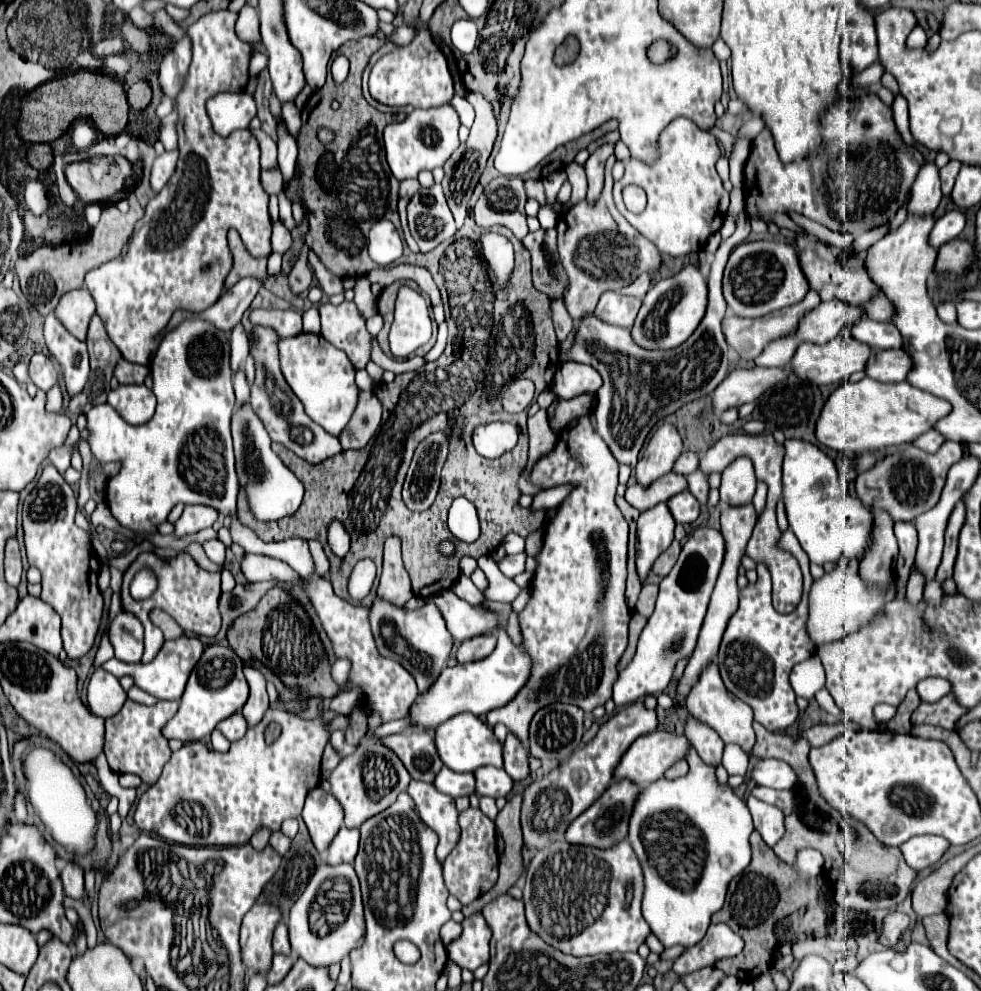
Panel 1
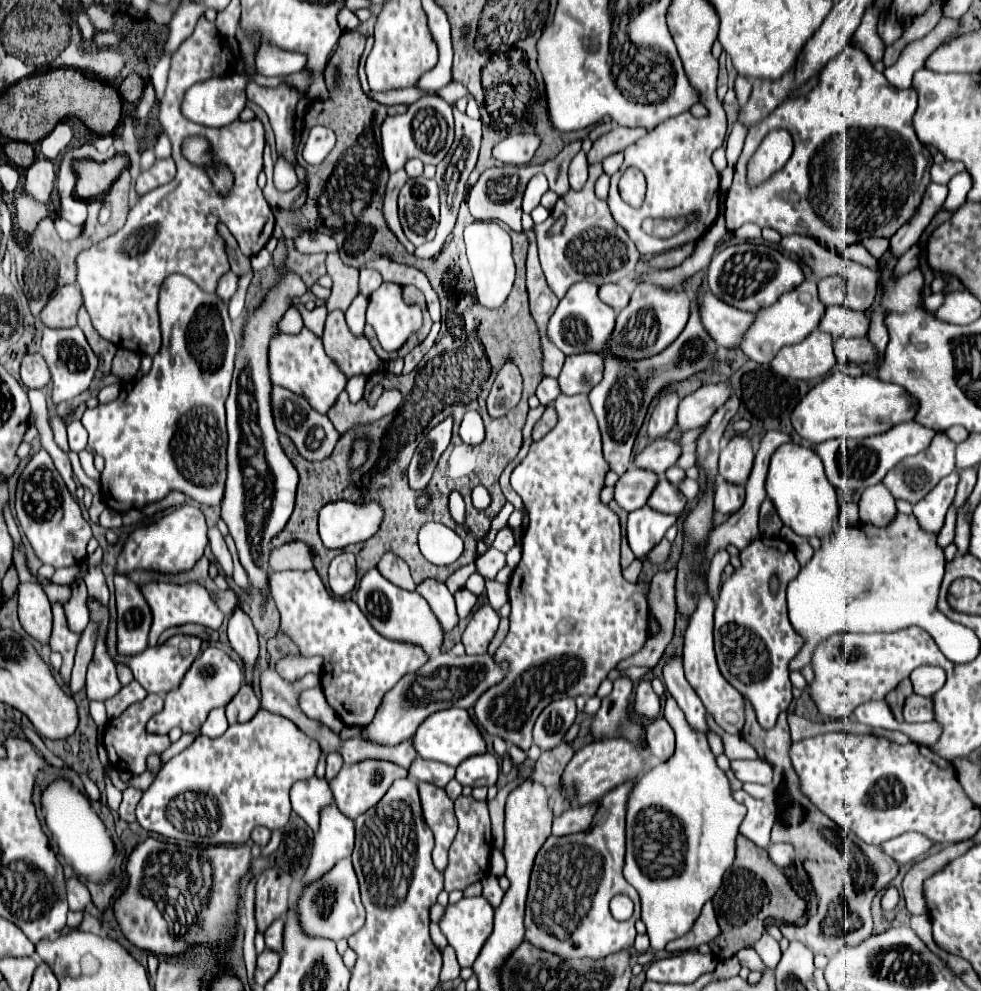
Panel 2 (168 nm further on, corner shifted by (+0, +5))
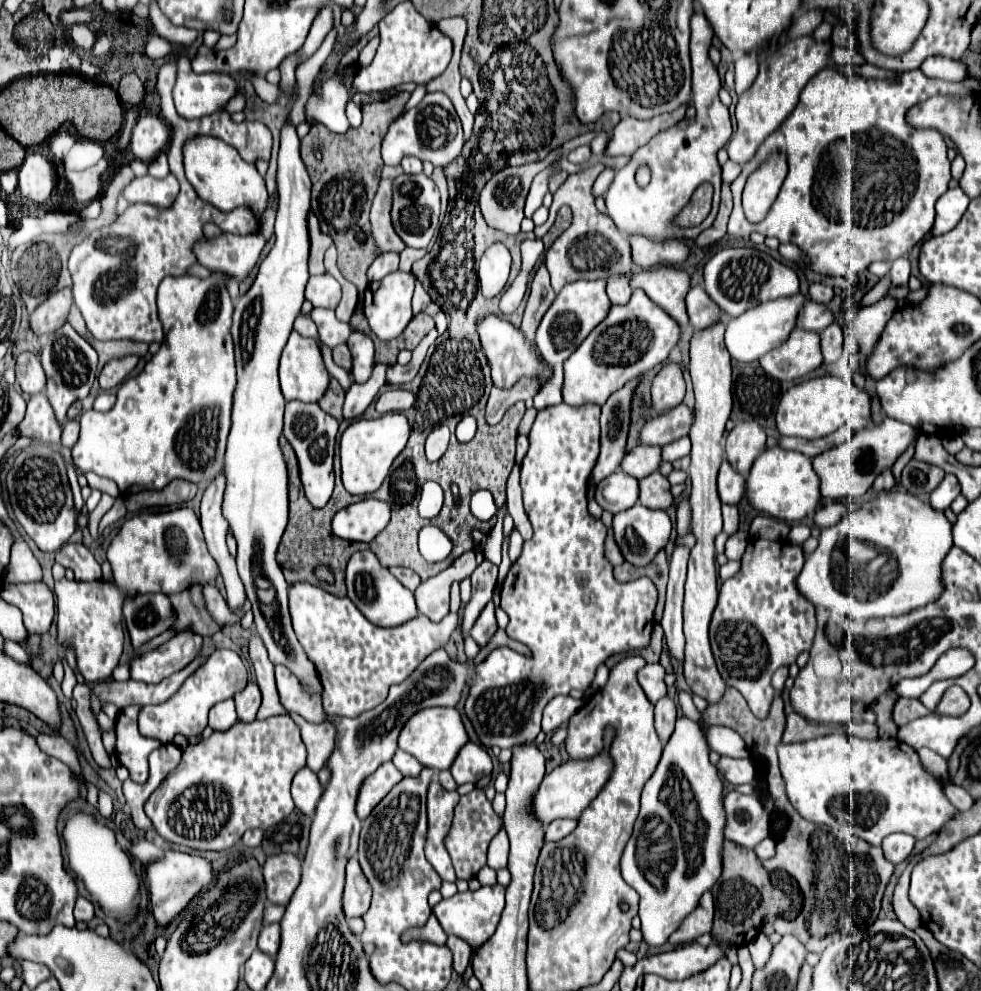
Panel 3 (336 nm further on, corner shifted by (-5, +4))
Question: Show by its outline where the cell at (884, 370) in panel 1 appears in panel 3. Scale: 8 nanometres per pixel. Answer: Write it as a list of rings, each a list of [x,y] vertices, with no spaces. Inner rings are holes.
[[[839,323],[829,325],[821,333],[821,351],[825,357],[825,365],[841,359],[841,355],[843,355],[843,329]]]

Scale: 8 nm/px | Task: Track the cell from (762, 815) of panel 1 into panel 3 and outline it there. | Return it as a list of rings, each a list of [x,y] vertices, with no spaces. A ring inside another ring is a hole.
[[[731,791],[723,799],[727,811],[725,837],[743,847],[753,849],[769,837],[769,813],[757,795]]]

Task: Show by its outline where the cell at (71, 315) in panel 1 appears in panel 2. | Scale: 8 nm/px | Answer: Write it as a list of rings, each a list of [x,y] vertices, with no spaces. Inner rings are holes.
[[[74,284],[62,286],[40,312],[40,322],[48,328],[72,328],[76,326],[76,314],[80,306],[82,298],[78,288]]]

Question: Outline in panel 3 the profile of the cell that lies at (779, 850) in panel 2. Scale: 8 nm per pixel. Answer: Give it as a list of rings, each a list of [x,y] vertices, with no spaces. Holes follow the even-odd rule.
[[[769,837],[769,839],[763,839],[763,841],[755,847],[755,853],[759,855],[761,861],[775,857],[775,841],[773,841],[771,837]]]

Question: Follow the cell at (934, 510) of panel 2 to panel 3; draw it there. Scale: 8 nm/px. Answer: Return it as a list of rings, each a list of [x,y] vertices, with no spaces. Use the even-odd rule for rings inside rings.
[[[945,475],[945,479],[941,481],[941,485],[931,493],[929,505],[935,511],[945,511],[957,499],[959,493],[961,493],[961,487],[959,487],[957,477],[955,475]]]

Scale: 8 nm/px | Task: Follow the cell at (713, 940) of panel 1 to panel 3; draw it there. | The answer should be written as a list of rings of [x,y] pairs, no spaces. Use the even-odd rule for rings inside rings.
[[[707,891],[697,909],[683,921],[683,927],[679,927],[671,937],[669,937],[669,943],[671,945],[687,945],[687,943],[693,943],[697,937],[705,935],[705,933],[711,933],[713,929],[713,911],[715,911],[715,905],[713,905],[713,895]]]

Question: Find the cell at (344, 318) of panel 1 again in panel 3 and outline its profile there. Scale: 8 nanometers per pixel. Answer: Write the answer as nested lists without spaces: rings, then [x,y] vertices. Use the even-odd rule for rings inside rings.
[[[341,343],[341,345],[337,345],[337,347],[333,349],[333,361],[335,361],[339,367],[343,367],[347,373],[351,373],[353,359],[351,359],[351,351],[349,351],[349,347],[347,347],[345,343]]]

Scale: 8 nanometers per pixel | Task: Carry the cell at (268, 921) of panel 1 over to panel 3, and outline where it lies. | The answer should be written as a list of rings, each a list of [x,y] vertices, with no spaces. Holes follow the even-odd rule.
[[[291,853],[271,855],[263,865],[267,899],[275,905],[287,905],[301,881],[301,863]]]

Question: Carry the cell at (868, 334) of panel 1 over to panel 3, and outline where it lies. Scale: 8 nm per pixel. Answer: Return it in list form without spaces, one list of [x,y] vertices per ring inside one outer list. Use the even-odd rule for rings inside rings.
[[[807,301],[803,311],[801,311],[801,323],[799,327],[805,331],[823,331],[823,327],[829,327],[831,323],[835,323],[835,315],[827,305],[815,303],[815,301]]]

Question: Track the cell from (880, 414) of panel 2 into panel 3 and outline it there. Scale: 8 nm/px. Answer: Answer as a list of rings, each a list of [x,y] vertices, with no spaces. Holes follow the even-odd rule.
[[[817,377],[803,381],[791,387],[779,401],[777,407],[777,429],[781,435],[803,437],[803,439],[819,439],[825,437],[839,427],[847,427],[853,431],[867,429],[873,425],[871,415],[871,395],[865,389],[857,389],[853,383],[843,381],[841,377]]]

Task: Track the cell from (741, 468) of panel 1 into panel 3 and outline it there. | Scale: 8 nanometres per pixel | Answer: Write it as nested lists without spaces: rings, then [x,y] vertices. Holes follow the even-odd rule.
[[[737,423],[735,429],[727,435],[725,457],[741,473],[751,471],[751,463],[765,449],[765,431],[757,423]]]

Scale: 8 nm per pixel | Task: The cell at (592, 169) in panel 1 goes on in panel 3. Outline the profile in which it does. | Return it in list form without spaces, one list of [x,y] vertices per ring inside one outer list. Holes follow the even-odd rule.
[[[681,107],[673,113],[663,113],[659,117],[649,119],[649,121],[641,121],[635,117],[623,117],[611,133],[611,143],[607,143],[605,155],[611,155],[611,157],[633,155],[651,137],[655,137],[659,131],[673,127],[683,117],[685,117],[685,107]]]

